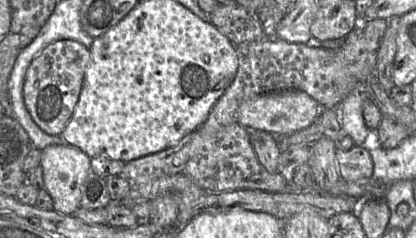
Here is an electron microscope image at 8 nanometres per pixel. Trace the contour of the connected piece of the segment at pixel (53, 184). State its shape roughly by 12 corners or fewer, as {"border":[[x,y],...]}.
{"border":[[70,144],[41,153],[53,210],[73,215],[91,157]]}

